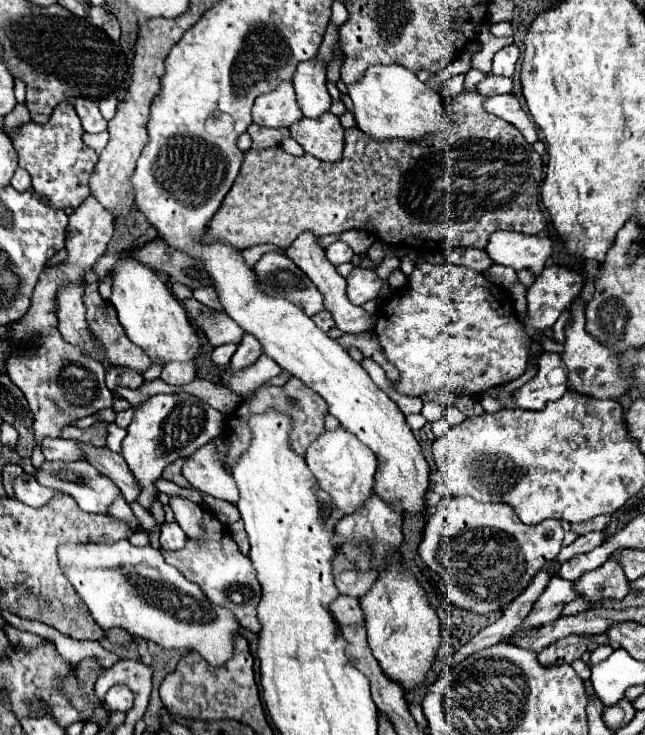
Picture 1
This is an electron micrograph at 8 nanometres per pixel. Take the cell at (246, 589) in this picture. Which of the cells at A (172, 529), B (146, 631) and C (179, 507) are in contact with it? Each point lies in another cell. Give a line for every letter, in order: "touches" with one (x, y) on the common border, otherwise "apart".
A: touches (174, 549)
B: touches (200, 589)
C: touches (200, 527)

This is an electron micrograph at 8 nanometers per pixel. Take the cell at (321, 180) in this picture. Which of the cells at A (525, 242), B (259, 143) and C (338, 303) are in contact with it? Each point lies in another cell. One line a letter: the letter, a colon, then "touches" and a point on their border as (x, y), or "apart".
A: touches (511, 230)
B: touches (266, 148)
C: touches (299, 236)

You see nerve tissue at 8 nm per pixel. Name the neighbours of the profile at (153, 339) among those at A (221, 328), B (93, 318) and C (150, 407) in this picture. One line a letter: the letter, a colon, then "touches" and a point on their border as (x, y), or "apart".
A: touches (189, 317)
B: touches (127, 335)
C: apart

